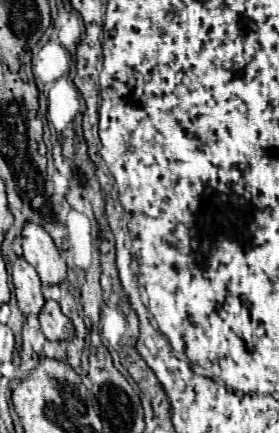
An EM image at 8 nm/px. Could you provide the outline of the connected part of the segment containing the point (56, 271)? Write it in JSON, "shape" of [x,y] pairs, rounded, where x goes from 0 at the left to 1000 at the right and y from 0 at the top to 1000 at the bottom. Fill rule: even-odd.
{"shape":[[[97,515],[75,538],[82,594],[118,612],[161,658],[219,658],[240,640],[240,612],[211,589],[183,543],[125,515]]]}

